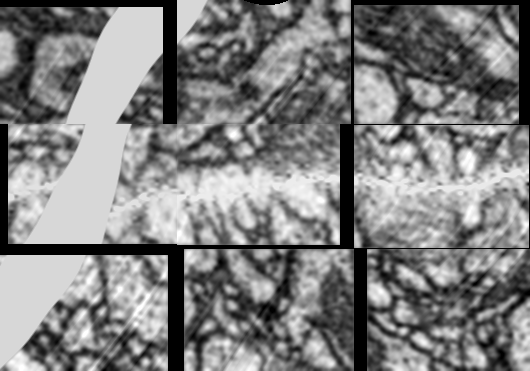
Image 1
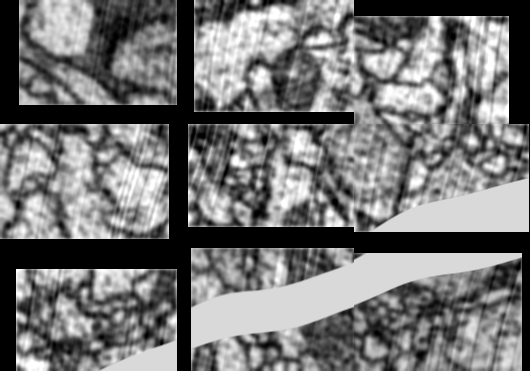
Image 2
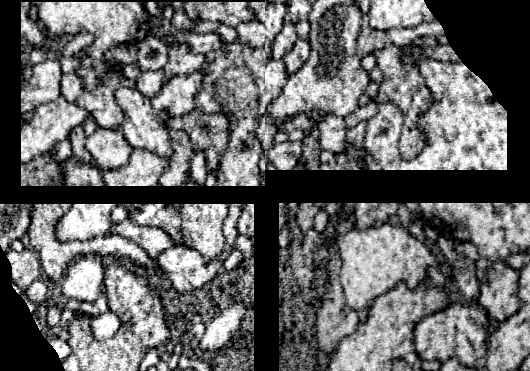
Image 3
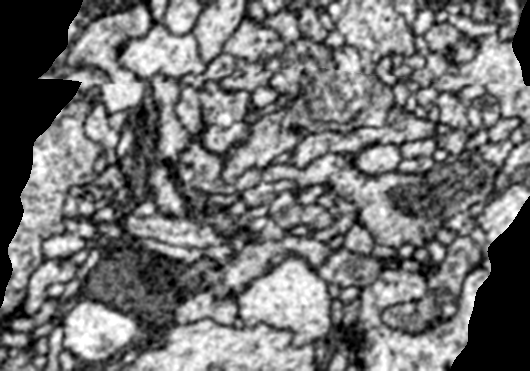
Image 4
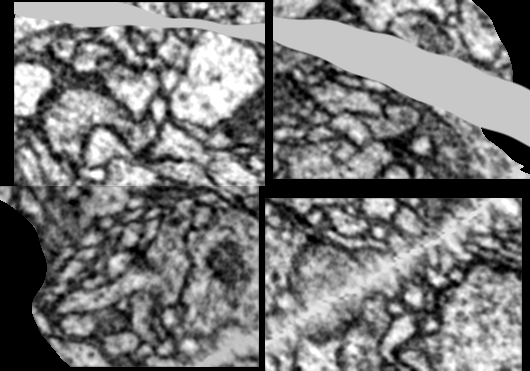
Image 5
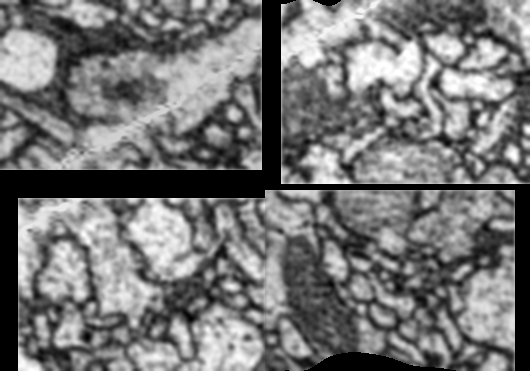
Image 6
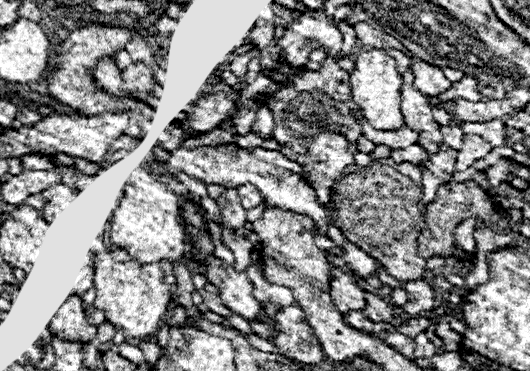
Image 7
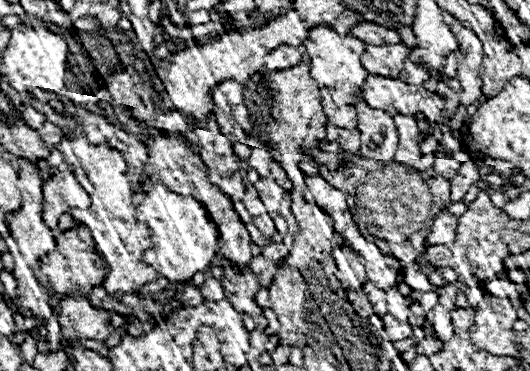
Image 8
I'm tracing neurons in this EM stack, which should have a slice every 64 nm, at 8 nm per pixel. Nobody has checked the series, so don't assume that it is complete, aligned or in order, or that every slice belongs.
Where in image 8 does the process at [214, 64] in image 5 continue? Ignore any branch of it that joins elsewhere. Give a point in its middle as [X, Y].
[185, 242]

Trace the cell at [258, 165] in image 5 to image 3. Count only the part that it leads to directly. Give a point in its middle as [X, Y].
[284, 157]

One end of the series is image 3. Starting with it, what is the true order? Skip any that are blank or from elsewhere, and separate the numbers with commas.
3, 4, 8, 2, 6, 1, 7, 5

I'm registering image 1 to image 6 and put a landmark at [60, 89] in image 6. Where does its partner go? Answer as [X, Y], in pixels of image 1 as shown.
[35, 85]

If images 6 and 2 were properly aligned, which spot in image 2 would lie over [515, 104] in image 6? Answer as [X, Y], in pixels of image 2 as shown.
[455, 118]

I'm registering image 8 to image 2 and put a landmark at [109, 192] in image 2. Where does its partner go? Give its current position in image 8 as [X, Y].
[144, 226]

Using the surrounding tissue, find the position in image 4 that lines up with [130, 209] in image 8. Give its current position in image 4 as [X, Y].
[245, 338]

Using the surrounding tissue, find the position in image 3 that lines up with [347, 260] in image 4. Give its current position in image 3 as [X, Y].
[337, 159]

